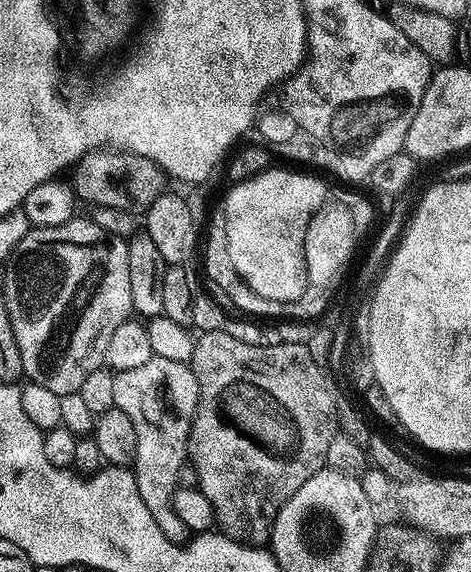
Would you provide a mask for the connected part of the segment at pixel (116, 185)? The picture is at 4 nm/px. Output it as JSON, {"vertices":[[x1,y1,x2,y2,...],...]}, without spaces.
{"vertices":[[89,154,76,162,70,176,75,197,90,206,110,206,142,214,164,191,164,173,144,156,131,154]]}

